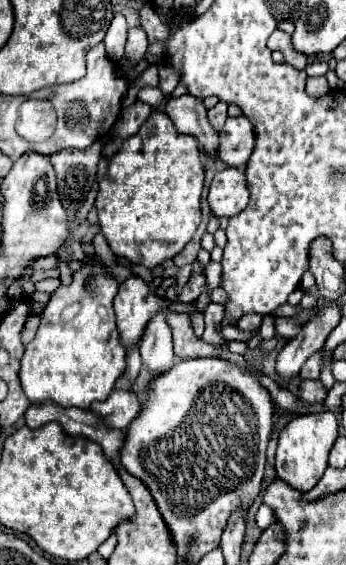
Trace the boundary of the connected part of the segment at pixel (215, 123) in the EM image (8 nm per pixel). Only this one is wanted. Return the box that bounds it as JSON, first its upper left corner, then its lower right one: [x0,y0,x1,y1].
[208,102,226,132]

